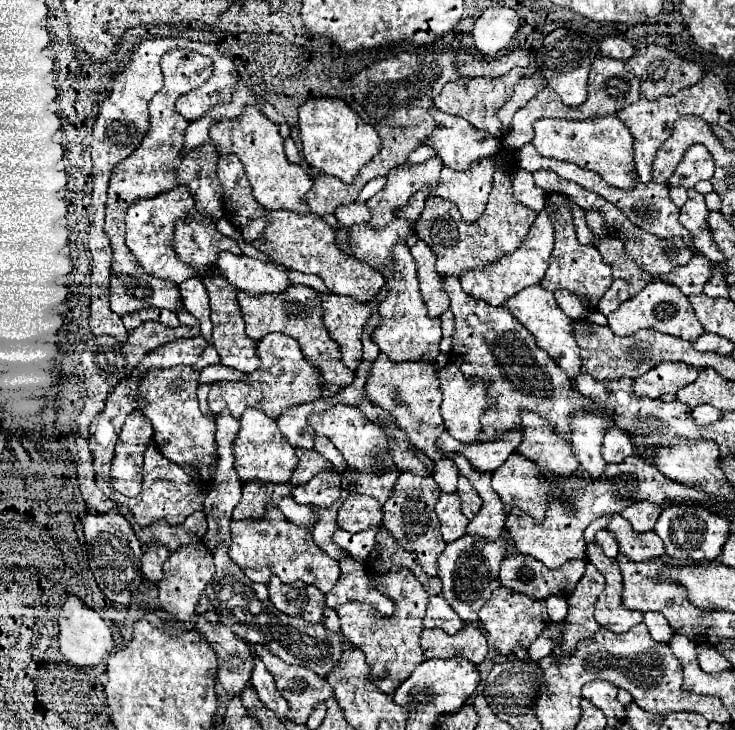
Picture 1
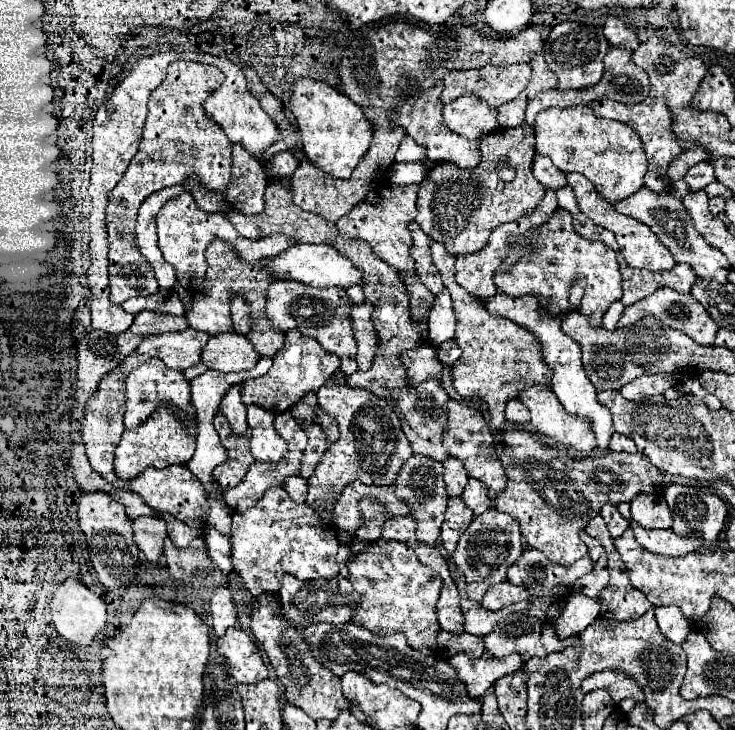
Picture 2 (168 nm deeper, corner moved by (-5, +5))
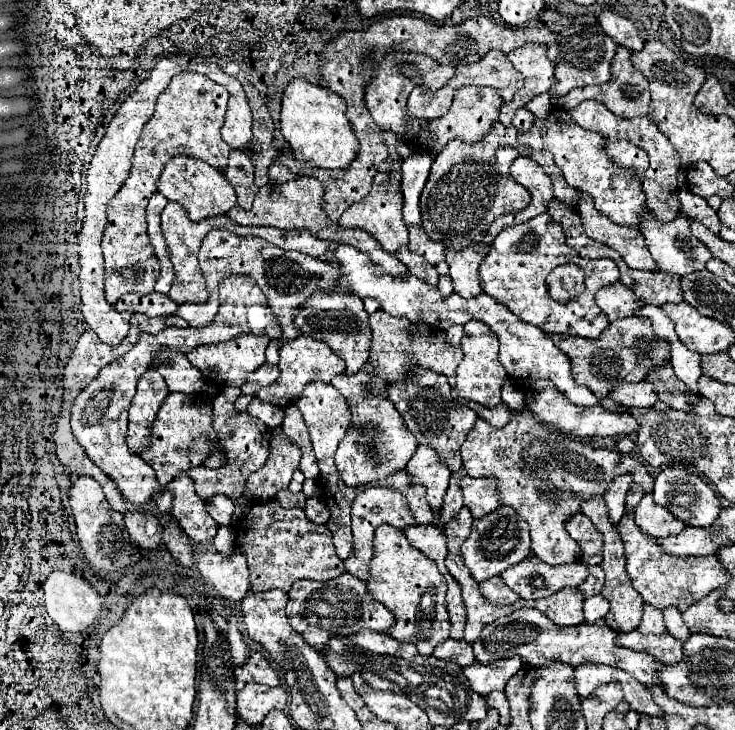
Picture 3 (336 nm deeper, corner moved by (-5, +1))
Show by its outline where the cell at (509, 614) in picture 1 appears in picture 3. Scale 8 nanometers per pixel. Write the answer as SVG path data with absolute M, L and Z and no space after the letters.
M501 577L495 579L487 579L485 583L479 585L481 595L485 597L485 601L489 603L499 603L499 605L511 605L519 599L519 595L515 591L511 591L509 587L505 587Z

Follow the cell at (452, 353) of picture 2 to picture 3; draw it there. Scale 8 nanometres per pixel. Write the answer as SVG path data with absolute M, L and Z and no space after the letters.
M453 325L453 327L449 327L445 333L447 333L445 343L447 343L449 347L457 347L457 345L461 343L461 337L463 337L463 325Z

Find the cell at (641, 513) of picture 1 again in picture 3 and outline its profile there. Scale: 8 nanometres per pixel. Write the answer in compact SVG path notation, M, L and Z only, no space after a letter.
M645 493L643 499L639 501L635 509L635 523L643 533L651 537L677 535L685 527L683 523L679 523L679 519L673 519L673 515L665 511L665 507L657 505L651 493Z

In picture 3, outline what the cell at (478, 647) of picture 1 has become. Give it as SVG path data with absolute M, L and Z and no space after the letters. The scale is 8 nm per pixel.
M445 639L443 643L439 643L433 651L433 655L437 659L443 659L443 661L453 661L457 665L473 665L475 663L475 655L473 655L473 649L471 649L471 643L467 643L465 639L461 641L453 641L453 639Z

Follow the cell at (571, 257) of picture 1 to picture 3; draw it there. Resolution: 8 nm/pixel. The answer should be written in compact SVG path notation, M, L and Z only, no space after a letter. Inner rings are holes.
M537 215L523 225L505 227L493 241L491 251L481 261L481 283L483 291L491 295L495 301L503 303L513 311L521 321L531 323L545 333L563 333L563 335L579 335L579 337L599 337L607 327L607 315L597 307L595 293L601 287L609 287L619 281L619 269L611 259L585 259L575 249L565 245L563 227L549 215ZM563 263L575 263L585 269L585 291L571 299L565 305L553 301L547 293L545 279L547 275Z

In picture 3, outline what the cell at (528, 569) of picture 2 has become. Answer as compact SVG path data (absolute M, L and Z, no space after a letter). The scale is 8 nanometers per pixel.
M531 555L521 563L501 573L501 579L521 599L545 599L565 587L579 587L589 575L587 563L577 561L569 565L547 565Z

